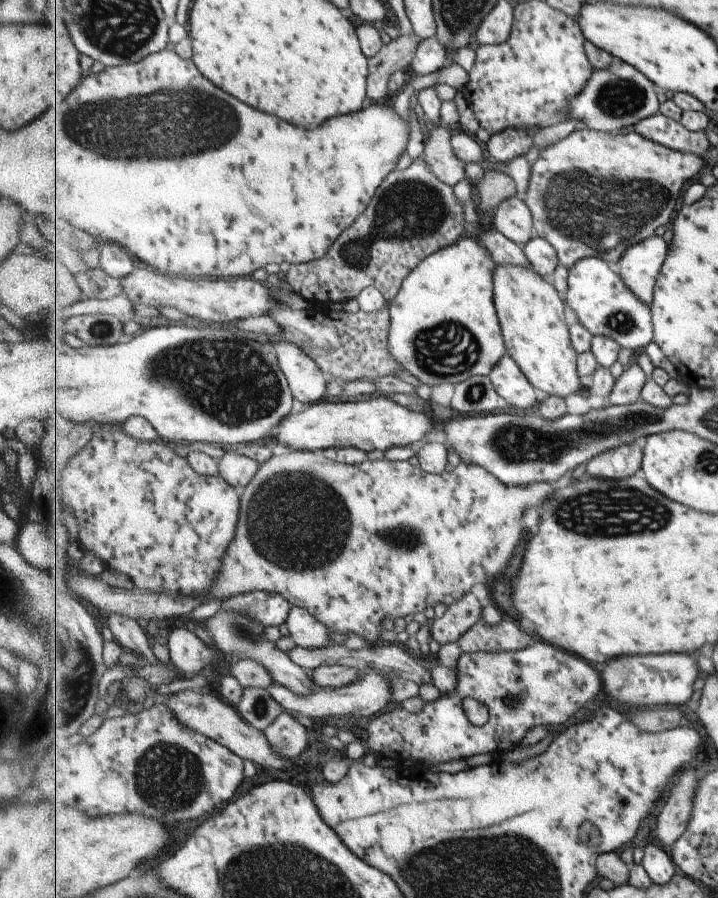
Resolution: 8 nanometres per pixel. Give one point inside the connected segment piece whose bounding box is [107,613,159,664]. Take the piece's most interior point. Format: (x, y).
(128, 633)

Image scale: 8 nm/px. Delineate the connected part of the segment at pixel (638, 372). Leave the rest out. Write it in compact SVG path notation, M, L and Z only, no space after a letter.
M633 364L625 370L616 382L616 387L608 397L613 405L628 405L642 399L642 390L647 382L647 374L639 364Z

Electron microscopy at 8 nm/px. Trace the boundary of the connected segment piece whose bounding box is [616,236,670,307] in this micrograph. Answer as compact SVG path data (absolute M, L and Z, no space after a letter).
M653 236L623 253L617 268L629 290L648 307L652 306L654 290L664 268L669 245L662 236Z

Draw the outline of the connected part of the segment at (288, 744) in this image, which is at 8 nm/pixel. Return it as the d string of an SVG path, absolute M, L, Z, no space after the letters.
M285 710L263 732L270 744L287 759L297 758L309 746L307 727Z

